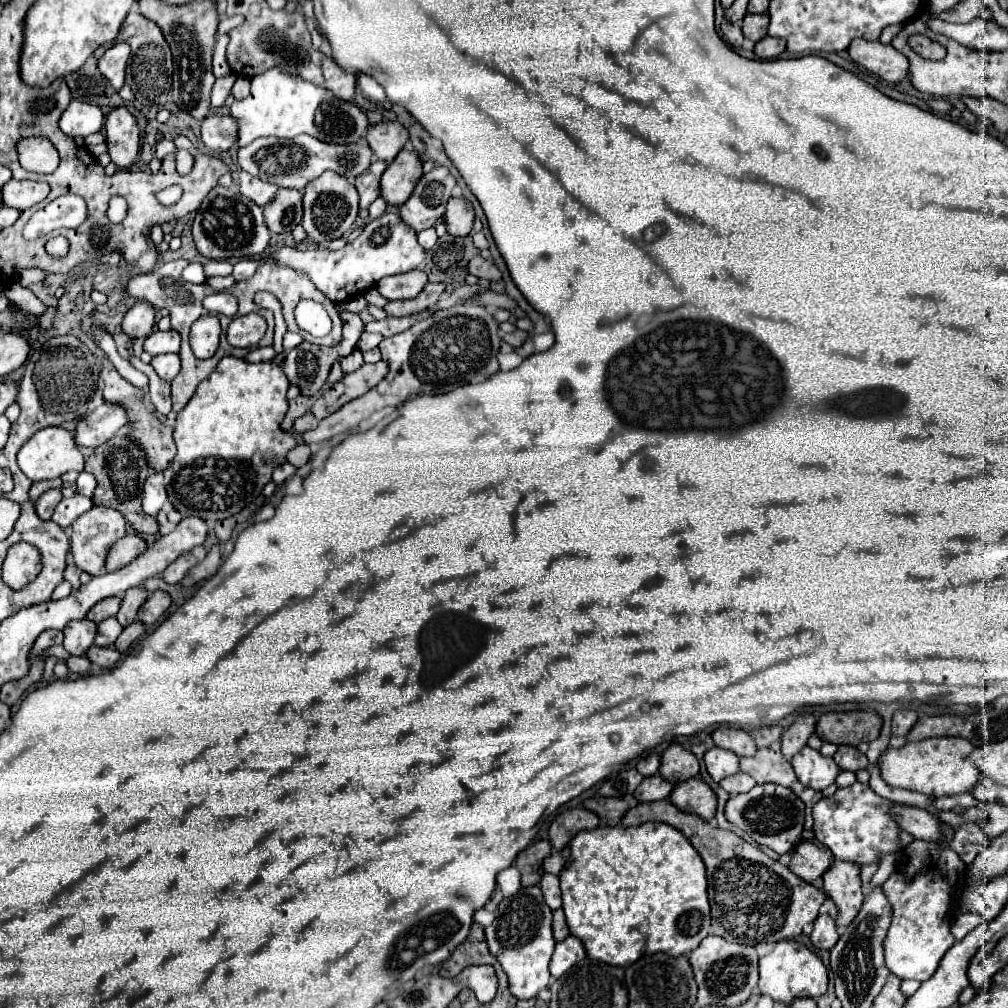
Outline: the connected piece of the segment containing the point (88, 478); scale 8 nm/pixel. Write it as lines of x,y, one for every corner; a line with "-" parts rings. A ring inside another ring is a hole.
82,471
76,480
77,491
83,496
92,498
97,485
95,477
85,471

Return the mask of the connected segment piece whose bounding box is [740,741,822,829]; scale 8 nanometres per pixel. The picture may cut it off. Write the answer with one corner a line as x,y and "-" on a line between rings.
776,741
770,747
762,747
756,751
754,757
742,757
740,769
756,779
756,783
778,783
788,789
792,789
804,803
806,803
806,829
812,827
810,811
812,805
816,805
822,799
820,791
814,791
810,787
804,787
798,777
794,775
794,769
790,761
784,759
780,751
780,741

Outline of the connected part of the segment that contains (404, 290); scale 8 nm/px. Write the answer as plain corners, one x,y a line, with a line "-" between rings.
416,269
416,271
410,271
410,273
384,277
382,281
378,281
376,289
382,297
386,297
390,301
394,301
394,299
412,299
424,289
426,283
428,283
426,273

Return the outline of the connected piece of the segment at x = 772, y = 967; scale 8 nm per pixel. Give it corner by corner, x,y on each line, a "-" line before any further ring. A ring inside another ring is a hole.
786,939
776,943
772,953
760,959
760,981
758,981
760,993
770,995
774,1001
790,1003
794,997
820,997
828,989
828,971
822,963
822,959
810,951
804,943

